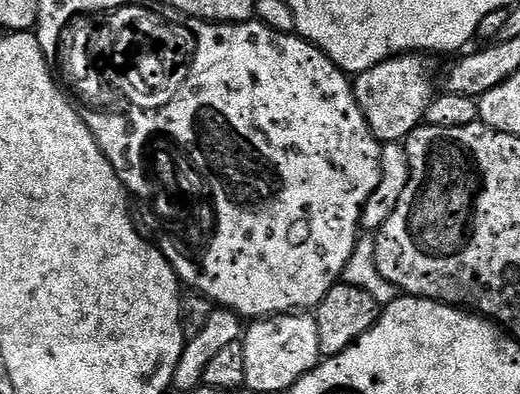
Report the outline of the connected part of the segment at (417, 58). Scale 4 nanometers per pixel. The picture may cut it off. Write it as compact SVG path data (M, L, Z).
M419 53L392 55L382 63L368 66L368 71L361 72L359 76L354 76L353 86L357 101L361 105L361 113L365 113L365 121L373 134L379 138L380 144L398 143L406 140L410 131L424 122L431 100L437 94L435 67L427 59L430 58Z

